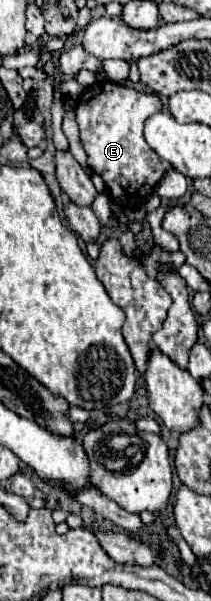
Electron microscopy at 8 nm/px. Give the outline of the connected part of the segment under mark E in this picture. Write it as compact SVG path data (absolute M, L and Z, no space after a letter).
M99 81L87 87L75 107L87 163L103 177L109 197L125 209L141 205L145 197L155 191L167 169L171 169L171 165L163 161L143 139L143 123L157 111L161 111L157 95L139 93L113 81Z

